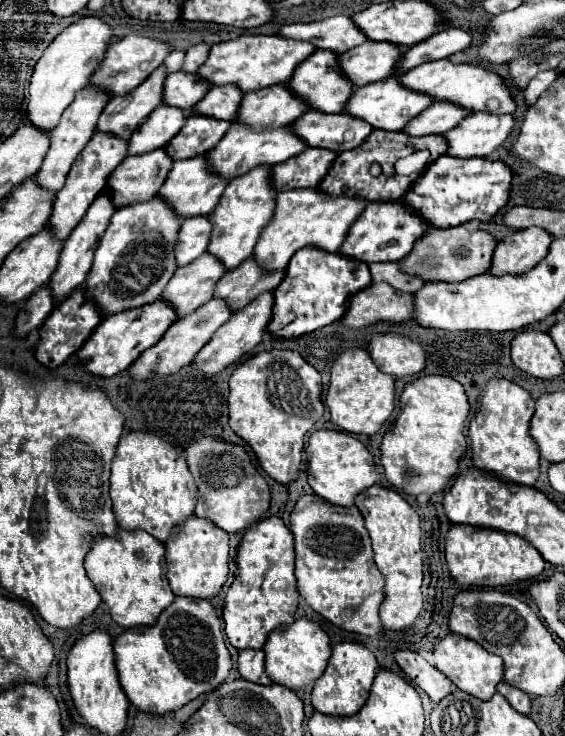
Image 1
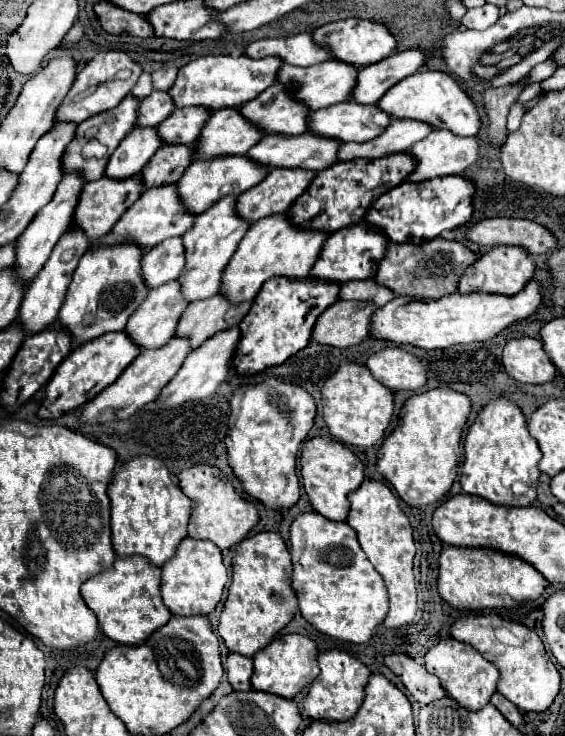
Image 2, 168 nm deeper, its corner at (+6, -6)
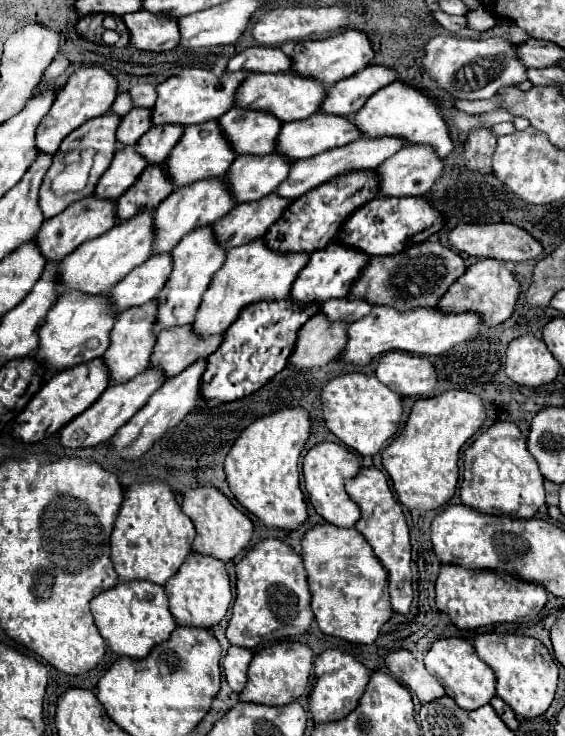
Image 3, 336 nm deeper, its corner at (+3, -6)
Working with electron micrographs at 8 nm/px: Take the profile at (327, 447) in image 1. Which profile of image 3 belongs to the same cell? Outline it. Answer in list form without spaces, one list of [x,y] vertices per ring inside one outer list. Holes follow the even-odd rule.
[[[318,443],[304,455],[302,463],[304,485],[310,495],[310,503],[314,505],[316,513],[324,517],[326,523],[336,527],[354,527],[356,521],[360,519],[360,507],[356,505],[356,501],[348,497],[344,489],[346,479],[354,477],[360,471],[360,467],[362,467],[360,457],[338,443]]]

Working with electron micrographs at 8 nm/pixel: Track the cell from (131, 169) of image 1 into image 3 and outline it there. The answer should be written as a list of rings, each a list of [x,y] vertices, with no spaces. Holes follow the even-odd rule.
[[[92,195],[92,197],[86,197],[84,201],[78,201],[76,205],[70,205],[64,213],[60,213],[52,219],[46,219],[36,235],[36,245],[46,261],[62,261],[62,257],[72,253],[84,241],[104,235],[114,225],[116,225],[116,201],[96,199]]]

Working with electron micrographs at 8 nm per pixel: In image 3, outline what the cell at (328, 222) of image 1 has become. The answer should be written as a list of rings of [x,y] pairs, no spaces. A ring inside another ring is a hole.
[[[262,239],[230,249],[226,253],[226,261],[222,269],[214,273],[208,291],[202,295],[200,307],[196,311],[196,319],[192,323],[192,333],[196,333],[196,337],[210,337],[214,333],[224,333],[232,325],[232,321],[236,321],[238,313],[244,307],[256,301],[288,299],[292,281],[298,277],[306,261],[308,255],[304,253],[290,253],[290,255],[272,253],[268,247],[264,247]]]

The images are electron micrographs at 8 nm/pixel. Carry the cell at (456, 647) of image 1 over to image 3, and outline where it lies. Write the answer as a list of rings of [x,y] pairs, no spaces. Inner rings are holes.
[[[448,637],[448,639],[438,639],[430,651],[424,657],[426,669],[444,685],[444,689],[450,693],[450,697],[458,703],[458,707],[466,711],[474,711],[482,705],[486,705],[494,695],[496,695],[496,677],[484,661],[476,655],[472,643],[462,637]]]

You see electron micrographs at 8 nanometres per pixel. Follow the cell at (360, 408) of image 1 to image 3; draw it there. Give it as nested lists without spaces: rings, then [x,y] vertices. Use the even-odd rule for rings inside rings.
[[[348,373],[332,379],[322,391],[322,411],[326,427],[352,451],[374,457],[384,443],[398,431],[402,421],[402,397],[390,391],[374,375]]]

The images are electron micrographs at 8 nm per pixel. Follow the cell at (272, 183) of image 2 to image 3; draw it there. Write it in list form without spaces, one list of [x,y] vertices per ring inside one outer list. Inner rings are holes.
[[[276,193],[254,203],[236,205],[226,217],[212,225],[218,245],[232,249],[264,237],[268,227],[280,219],[286,205],[290,205],[290,201],[278,197]]]

